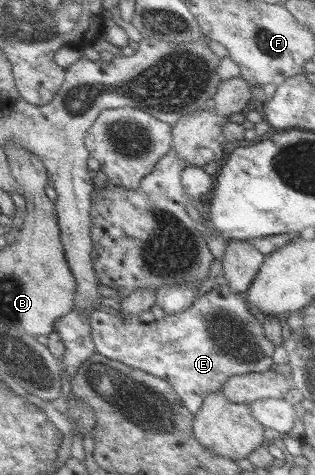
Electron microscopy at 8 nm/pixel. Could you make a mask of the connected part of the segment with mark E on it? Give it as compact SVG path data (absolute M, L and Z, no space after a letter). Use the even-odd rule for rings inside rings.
M220 285L194 298L179 313L165 314L163 318L151 322L141 322L135 315L122 315L119 318L93 309L87 318L94 353L125 364L127 367L144 371L147 375L164 379L185 409L194 414L199 409L202 399L208 393L220 391L227 378L249 372L259 373L267 370L272 363L273 344L266 338L264 329L256 317L249 313L243 302L237 300L235 294L237 293L231 293L226 285Z

